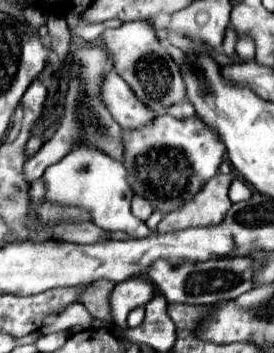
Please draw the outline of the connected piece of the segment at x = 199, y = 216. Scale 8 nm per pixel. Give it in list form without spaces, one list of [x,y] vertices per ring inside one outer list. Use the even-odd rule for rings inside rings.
[[[219,173],[211,179],[197,195],[195,201],[183,205],[175,213],[169,213],[157,225],[157,231],[179,231],[185,227],[203,227],[203,225],[217,225],[231,207],[229,201],[229,185],[233,183],[235,173],[223,175]]]

